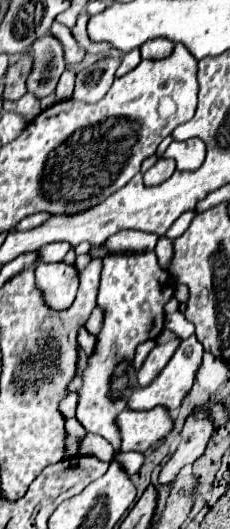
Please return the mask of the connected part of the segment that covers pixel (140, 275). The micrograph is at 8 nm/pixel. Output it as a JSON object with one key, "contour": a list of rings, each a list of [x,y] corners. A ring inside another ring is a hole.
{"contour":[[[141,252],[141,254],[111,254],[103,258],[103,280],[99,286],[99,300],[105,314],[103,330],[97,334],[97,348],[89,358],[89,366],[83,372],[83,388],[79,392],[79,406],[77,406],[77,420],[85,426],[85,430],[101,434],[109,440],[119,454],[121,436],[117,428],[117,416],[123,410],[123,396],[113,398],[111,386],[115,378],[115,370],[121,362],[127,362],[127,390],[135,390],[137,382],[133,380],[137,370],[133,368],[135,348],[145,342],[153,340],[165,328],[165,304],[175,294],[175,282],[167,270],[163,270],[157,262],[155,252]]]}

